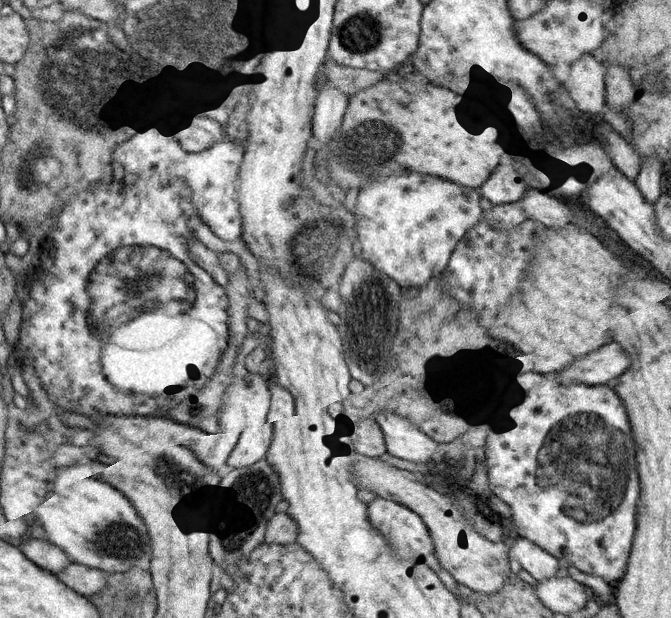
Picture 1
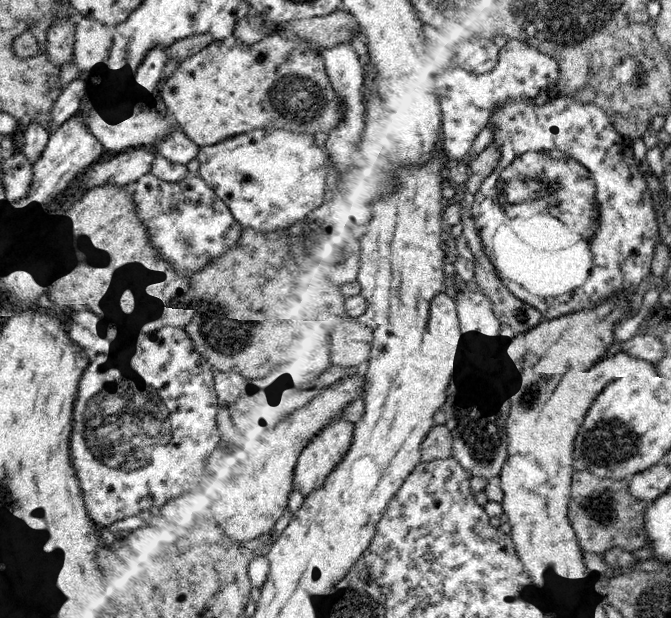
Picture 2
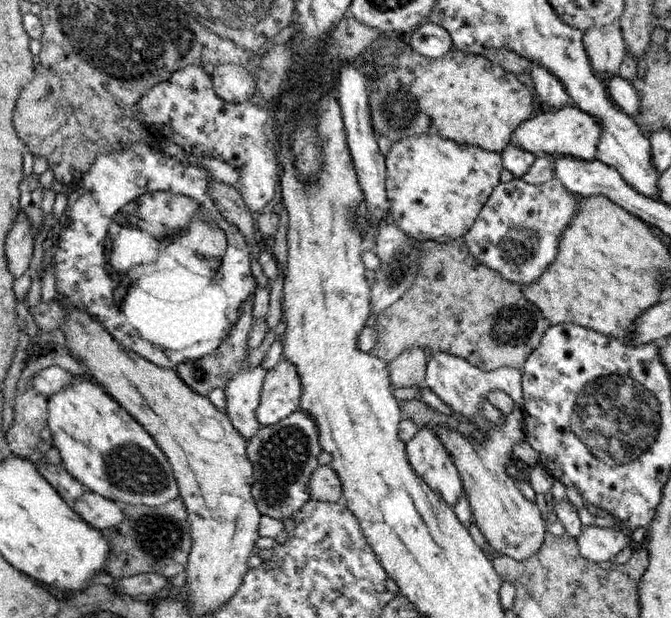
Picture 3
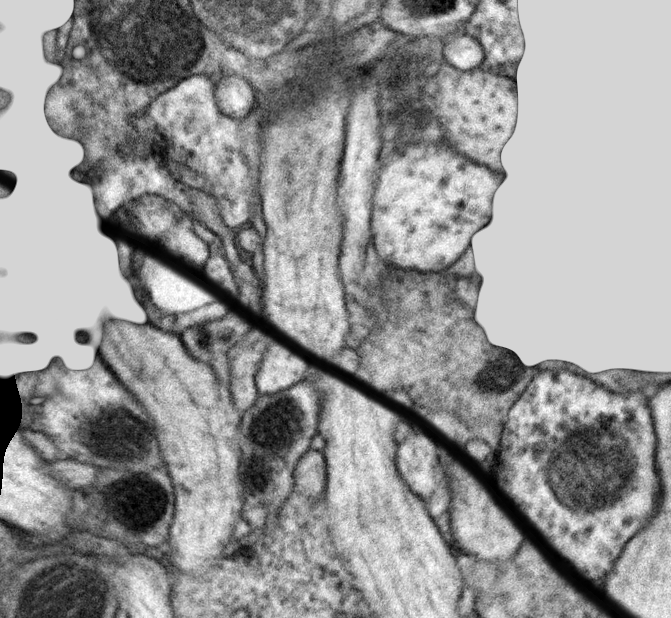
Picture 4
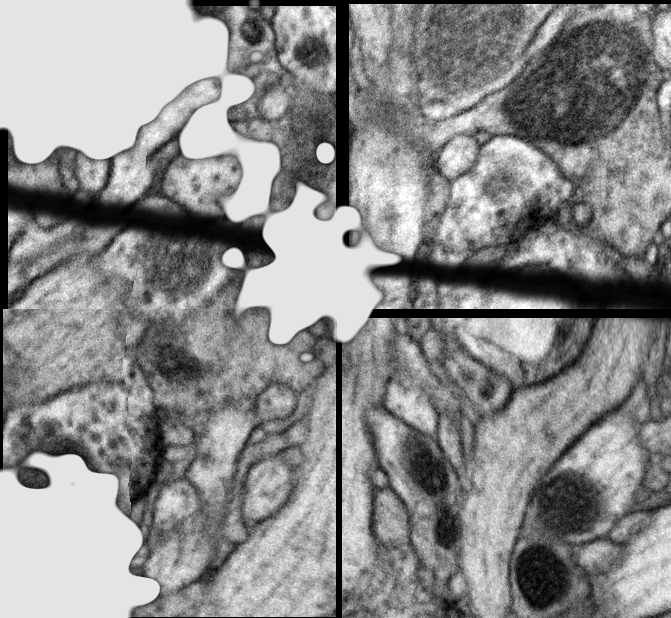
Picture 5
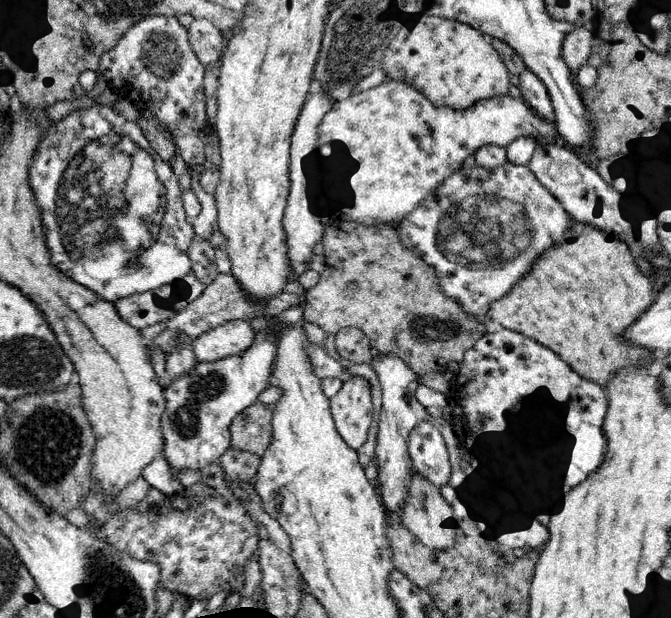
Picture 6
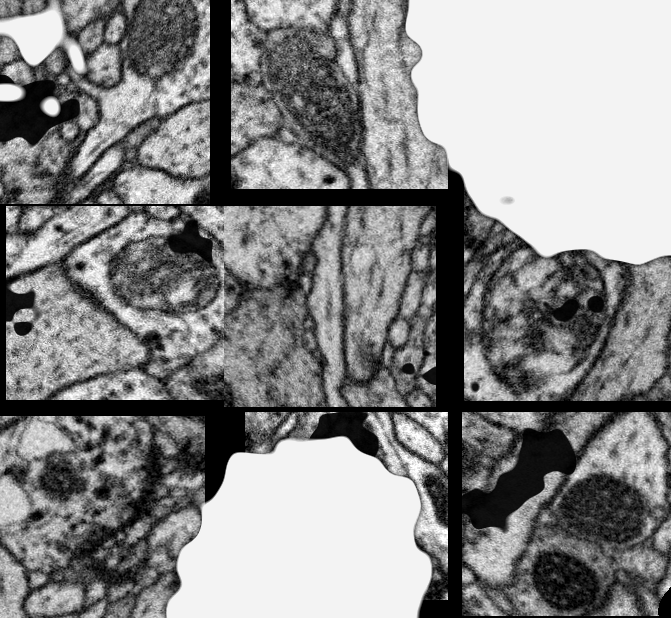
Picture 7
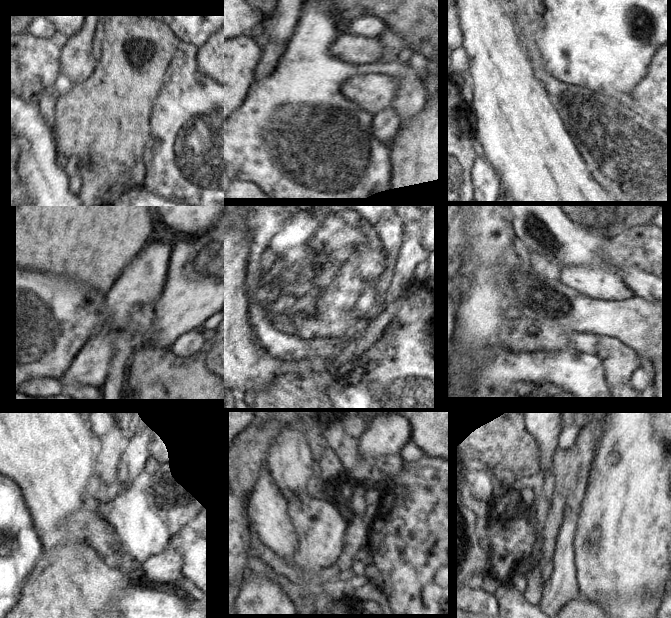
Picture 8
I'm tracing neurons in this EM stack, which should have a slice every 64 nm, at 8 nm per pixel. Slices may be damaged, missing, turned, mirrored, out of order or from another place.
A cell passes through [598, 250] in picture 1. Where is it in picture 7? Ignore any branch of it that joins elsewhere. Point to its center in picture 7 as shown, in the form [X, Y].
[48, 333]

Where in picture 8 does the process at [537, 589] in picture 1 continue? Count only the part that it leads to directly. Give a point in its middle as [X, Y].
[385, 433]

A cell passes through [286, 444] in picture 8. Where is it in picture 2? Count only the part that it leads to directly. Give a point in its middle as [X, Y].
[251, 508]

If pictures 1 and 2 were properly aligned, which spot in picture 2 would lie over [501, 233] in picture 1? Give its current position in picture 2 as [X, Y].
[179, 191]

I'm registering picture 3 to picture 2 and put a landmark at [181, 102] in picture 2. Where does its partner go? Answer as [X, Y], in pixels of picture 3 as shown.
[510, 109]

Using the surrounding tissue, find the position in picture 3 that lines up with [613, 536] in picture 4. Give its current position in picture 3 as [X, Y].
[648, 483]

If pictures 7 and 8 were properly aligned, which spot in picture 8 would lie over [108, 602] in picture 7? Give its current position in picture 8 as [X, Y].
[336, 455]

